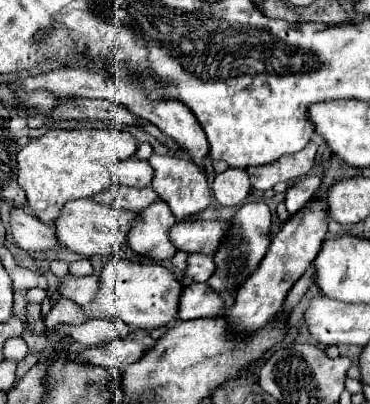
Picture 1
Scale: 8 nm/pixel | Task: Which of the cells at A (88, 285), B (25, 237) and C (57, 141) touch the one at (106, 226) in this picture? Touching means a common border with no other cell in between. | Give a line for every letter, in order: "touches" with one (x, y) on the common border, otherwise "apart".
A: apart
B: touches (57, 236)
C: touches (67, 202)

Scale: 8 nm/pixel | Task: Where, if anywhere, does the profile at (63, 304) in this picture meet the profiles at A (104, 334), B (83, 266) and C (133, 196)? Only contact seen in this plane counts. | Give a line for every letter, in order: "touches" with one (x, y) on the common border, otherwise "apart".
A: touches (71, 324)
B: apart
C: apart

